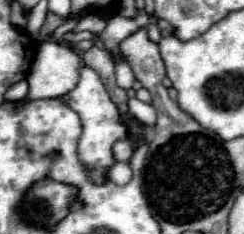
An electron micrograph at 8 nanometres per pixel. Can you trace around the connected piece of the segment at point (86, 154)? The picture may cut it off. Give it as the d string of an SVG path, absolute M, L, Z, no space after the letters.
M90 67L80 69L80 81L78 81L76 89L70 91L68 95L64 95L62 99L80 115L82 125L84 125L84 133L82 133L80 143L78 143L78 157L90 169L92 179L96 183L102 183L104 173L116 163L114 157L112 157L112 145L118 139L126 139L126 127L120 123L118 107L112 103L110 95L106 93L106 87L100 81L98 73Z

